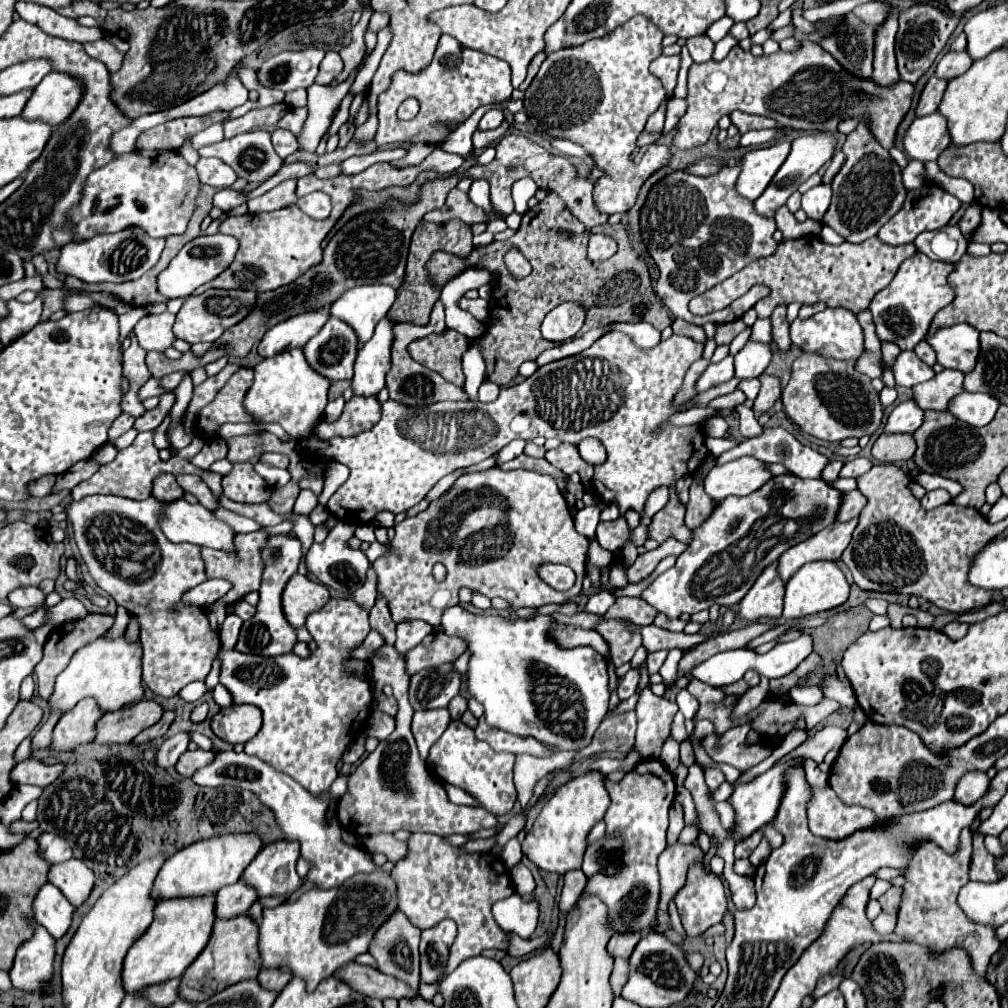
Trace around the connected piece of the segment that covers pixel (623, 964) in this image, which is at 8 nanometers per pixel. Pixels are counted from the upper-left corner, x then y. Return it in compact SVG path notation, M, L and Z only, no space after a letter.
M622 957L614 959L614 969L612 969L612 977L610 977L610 985L612 985L612 993L620 995L622 985L628 979L628 961Z

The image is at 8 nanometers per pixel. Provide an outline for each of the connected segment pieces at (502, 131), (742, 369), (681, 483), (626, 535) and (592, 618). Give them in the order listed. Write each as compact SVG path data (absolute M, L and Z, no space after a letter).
M506 119L500 123L500 127L496 127L496 129L492 129L492 131L476 131L476 133L474 133L474 137L472 137L474 147L480 151L480 149L488 147L490 143L494 143L496 139L504 137L504 135L506 135L506 131L508 131L508 121L506 121Z
M748 341L744 345L744 349L734 357L734 369L736 369L736 379L744 381L744 379L752 379L752 377L760 377L764 373L764 369L770 363L770 347L764 343L752 343Z
M687 475L688 477L683 477L679 479L676 483L676 491L678 493L680 501L684 503L685 506L688 504L689 499L689 488L692 484L692 478L689 477L690 475Z
M618 517L614 521L600 521L596 529L596 539L604 549L615 552L621 549L626 542L633 542L642 546L648 538L647 527L639 525L630 530L624 517Z
M582 609L580 613L576 613L574 616L564 616L564 614L557 612L551 615L556 621L560 621L560 623L570 623L570 625L574 625L574 627L582 627L582 629L594 629L594 627L604 619L604 615L596 617L594 613L584 613L584 609Z

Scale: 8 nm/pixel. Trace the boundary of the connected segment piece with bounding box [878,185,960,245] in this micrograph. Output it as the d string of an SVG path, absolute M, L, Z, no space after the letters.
M922 185L922 187L912 189L912 191L906 193L906 201L904 201L902 209L886 225L882 225L882 229L878 233L878 239L884 241L886 245L912 243L916 239L916 235L920 235L922 231L942 229L958 209L960 209L960 199L958 197L946 193L938 185Z

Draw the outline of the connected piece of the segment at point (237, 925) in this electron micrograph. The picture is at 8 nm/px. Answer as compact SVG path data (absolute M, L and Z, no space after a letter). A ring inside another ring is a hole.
M240 915L234 919L216 919L212 937L208 939L208 947L204 947L200 957L196 957L196 961L180 979L180 999L190 1003L206 1001L210 995L220 993L220 989L226 989L238 981L256 979L258 971L258 925L248 915ZM192 981L200 983L200 987L196 985L196 989L192 989Z

